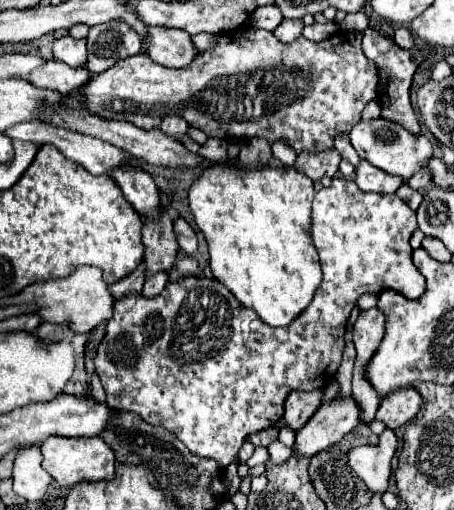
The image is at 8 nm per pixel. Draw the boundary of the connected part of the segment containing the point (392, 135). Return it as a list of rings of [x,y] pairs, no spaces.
[[[386,119],[358,121],[358,125],[354,125],[350,131],[350,143],[358,151],[360,159],[366,159],[374,167],[378,167],[390,175],[400,175],[400,177],[404,177],[404,181],[410,179],[416,171],[420,171],[424,161],[432,157],[432,145],[424,135],[414,137],[398,123],[392,123]]]

